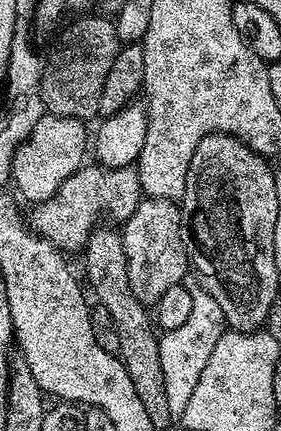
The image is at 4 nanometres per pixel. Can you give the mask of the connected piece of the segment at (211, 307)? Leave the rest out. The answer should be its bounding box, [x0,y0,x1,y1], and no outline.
[159,278,226,413]

